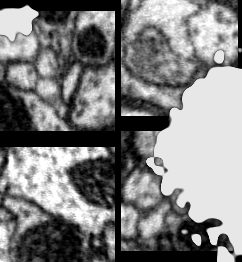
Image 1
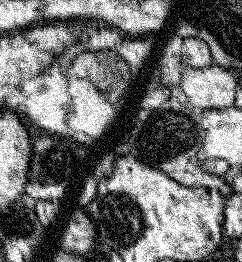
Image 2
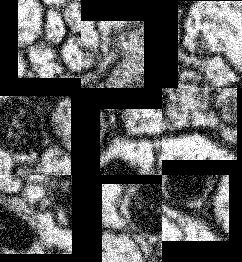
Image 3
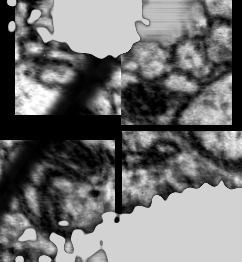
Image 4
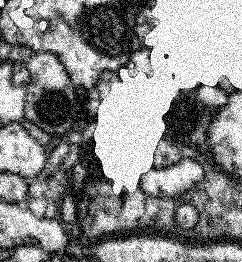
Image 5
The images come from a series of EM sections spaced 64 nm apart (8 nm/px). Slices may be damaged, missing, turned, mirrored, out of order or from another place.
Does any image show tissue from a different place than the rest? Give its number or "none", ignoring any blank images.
none

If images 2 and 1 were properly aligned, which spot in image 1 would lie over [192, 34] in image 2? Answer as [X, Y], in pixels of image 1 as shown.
[19, 92]

